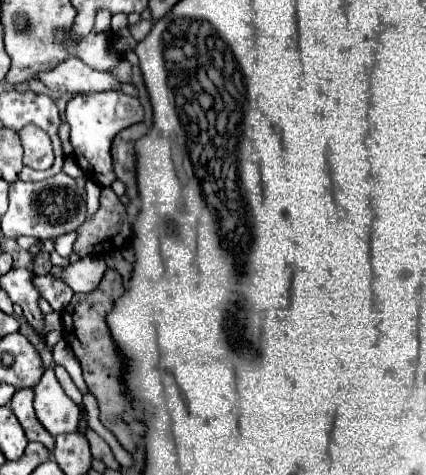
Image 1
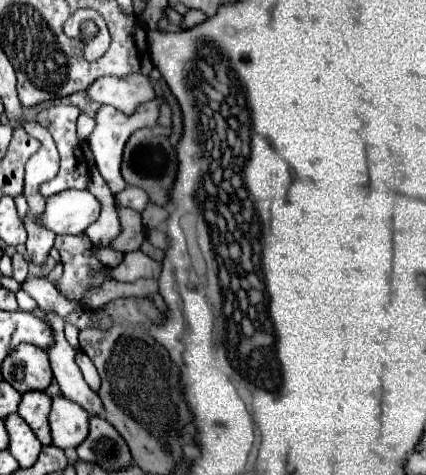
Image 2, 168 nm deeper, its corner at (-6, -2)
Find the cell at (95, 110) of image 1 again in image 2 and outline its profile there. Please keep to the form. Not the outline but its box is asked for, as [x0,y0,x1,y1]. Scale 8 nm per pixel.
[89,98,161,194]

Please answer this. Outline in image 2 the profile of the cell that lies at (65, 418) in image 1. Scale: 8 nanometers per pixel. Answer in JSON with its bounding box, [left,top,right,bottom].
[49,396,89,448]

